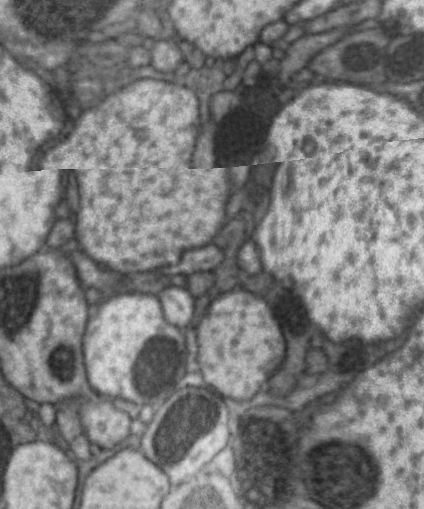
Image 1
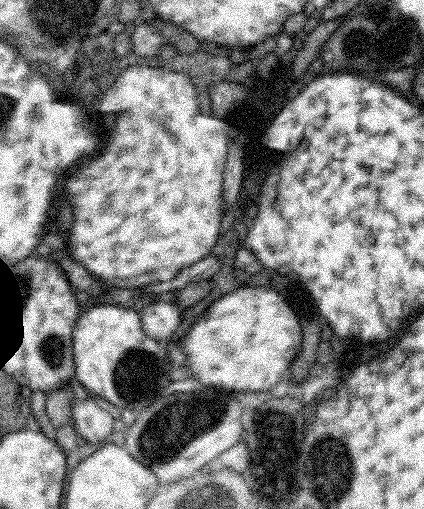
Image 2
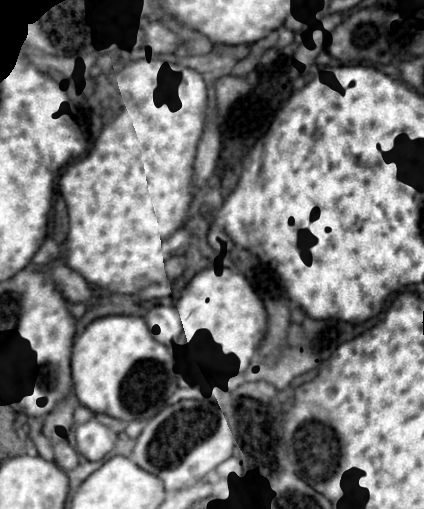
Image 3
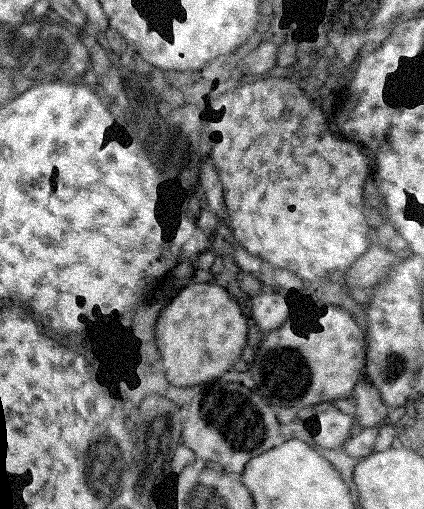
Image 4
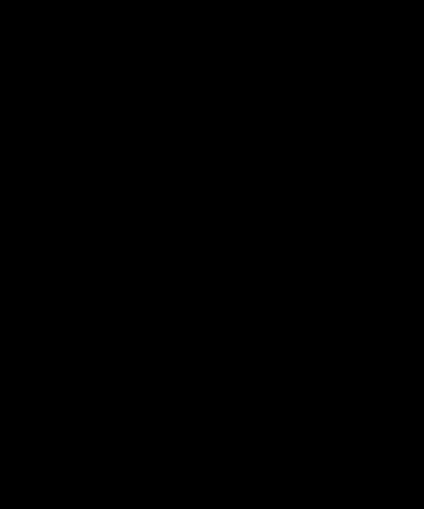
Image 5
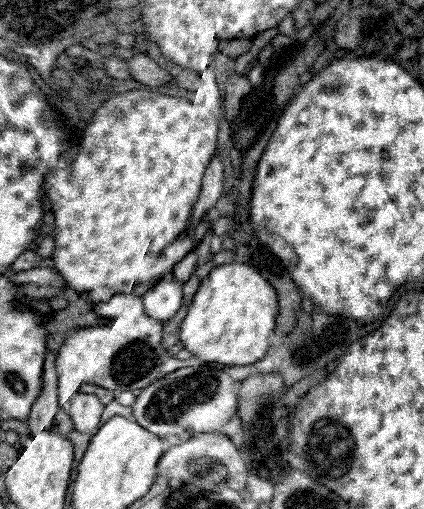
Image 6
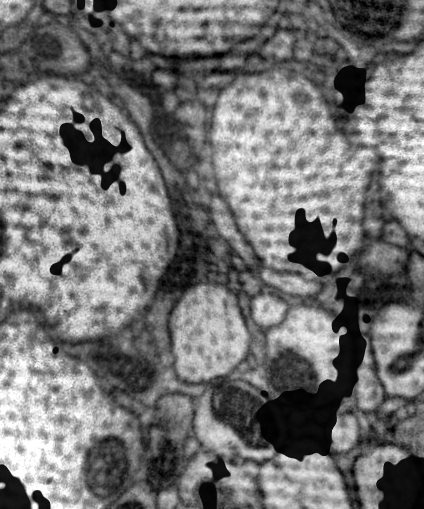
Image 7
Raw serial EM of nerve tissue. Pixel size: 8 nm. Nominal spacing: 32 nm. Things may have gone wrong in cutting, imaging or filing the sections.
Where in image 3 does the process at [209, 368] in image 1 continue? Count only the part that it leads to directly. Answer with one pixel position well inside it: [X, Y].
[220, 323]

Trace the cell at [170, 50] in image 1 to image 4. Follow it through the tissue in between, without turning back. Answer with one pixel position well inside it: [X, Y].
[262, 60]

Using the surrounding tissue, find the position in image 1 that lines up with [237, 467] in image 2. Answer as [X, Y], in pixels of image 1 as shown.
[225, 470]

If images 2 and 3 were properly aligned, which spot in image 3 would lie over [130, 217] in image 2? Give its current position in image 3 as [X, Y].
[115, 218]

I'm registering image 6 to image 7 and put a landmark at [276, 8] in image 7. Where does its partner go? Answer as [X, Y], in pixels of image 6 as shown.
[144, 34]

